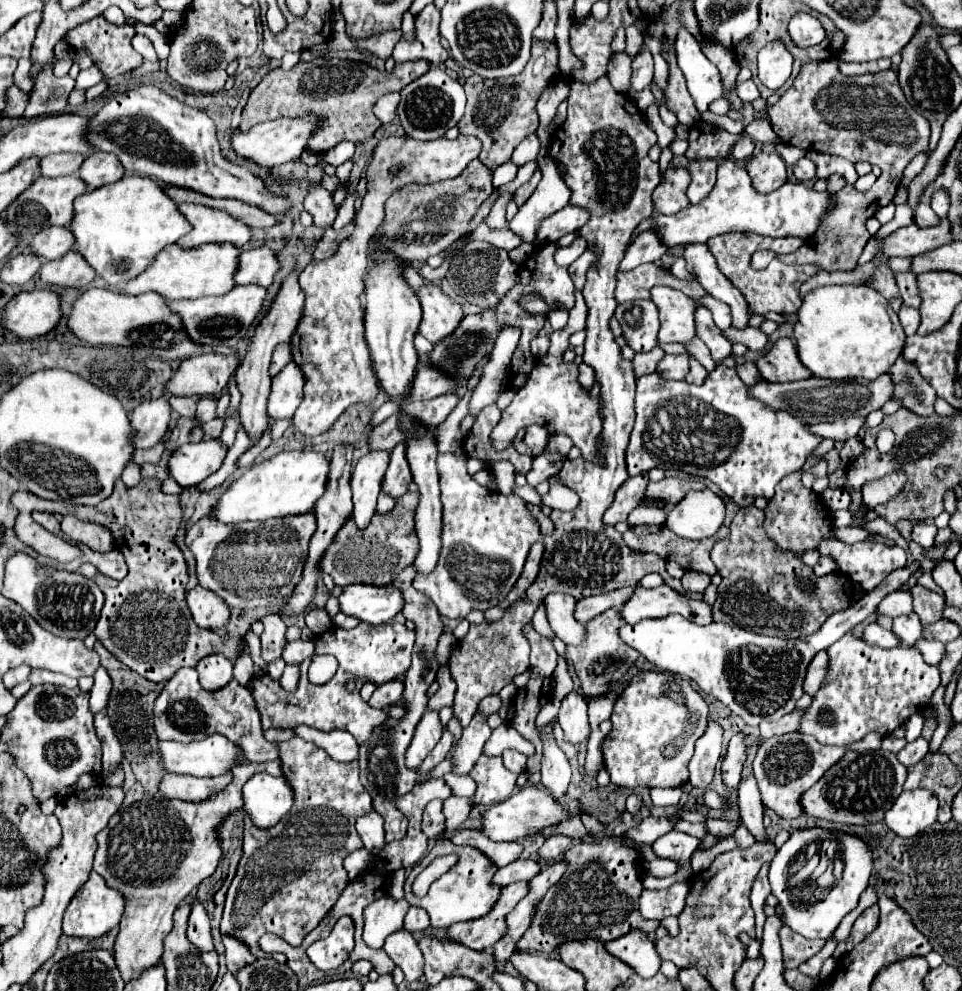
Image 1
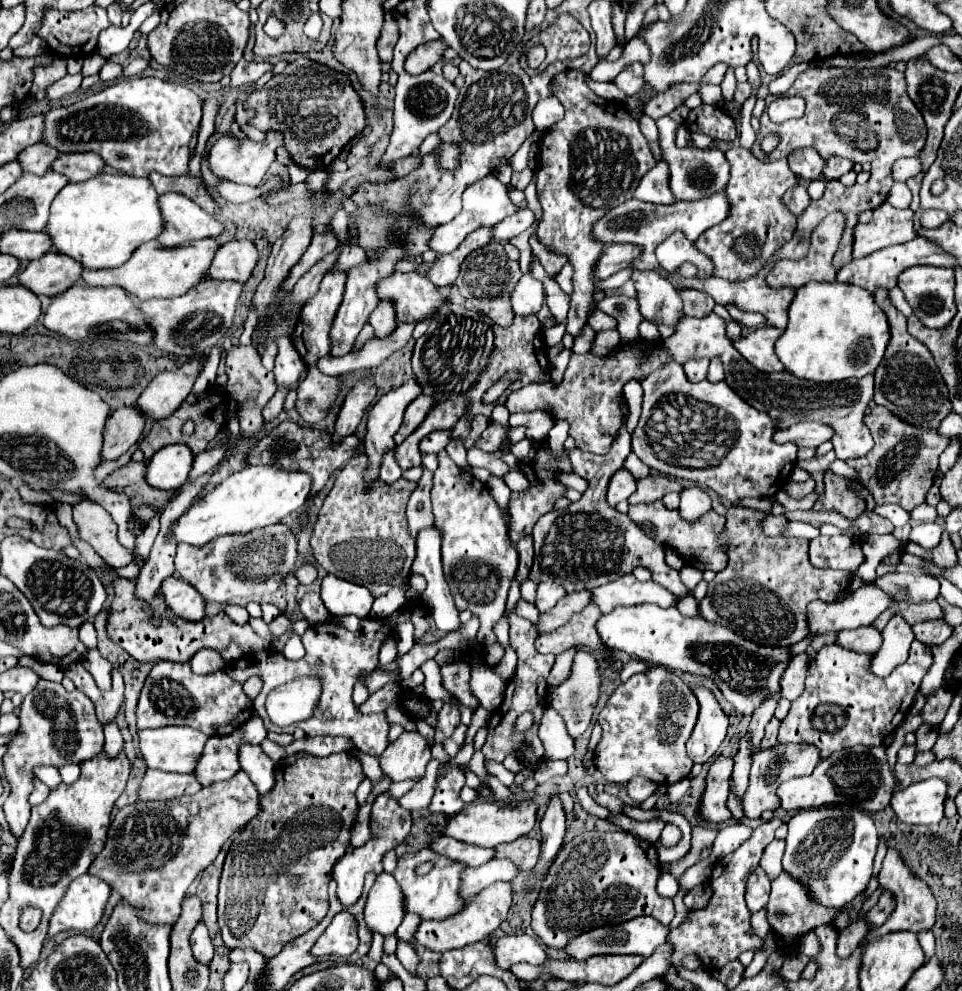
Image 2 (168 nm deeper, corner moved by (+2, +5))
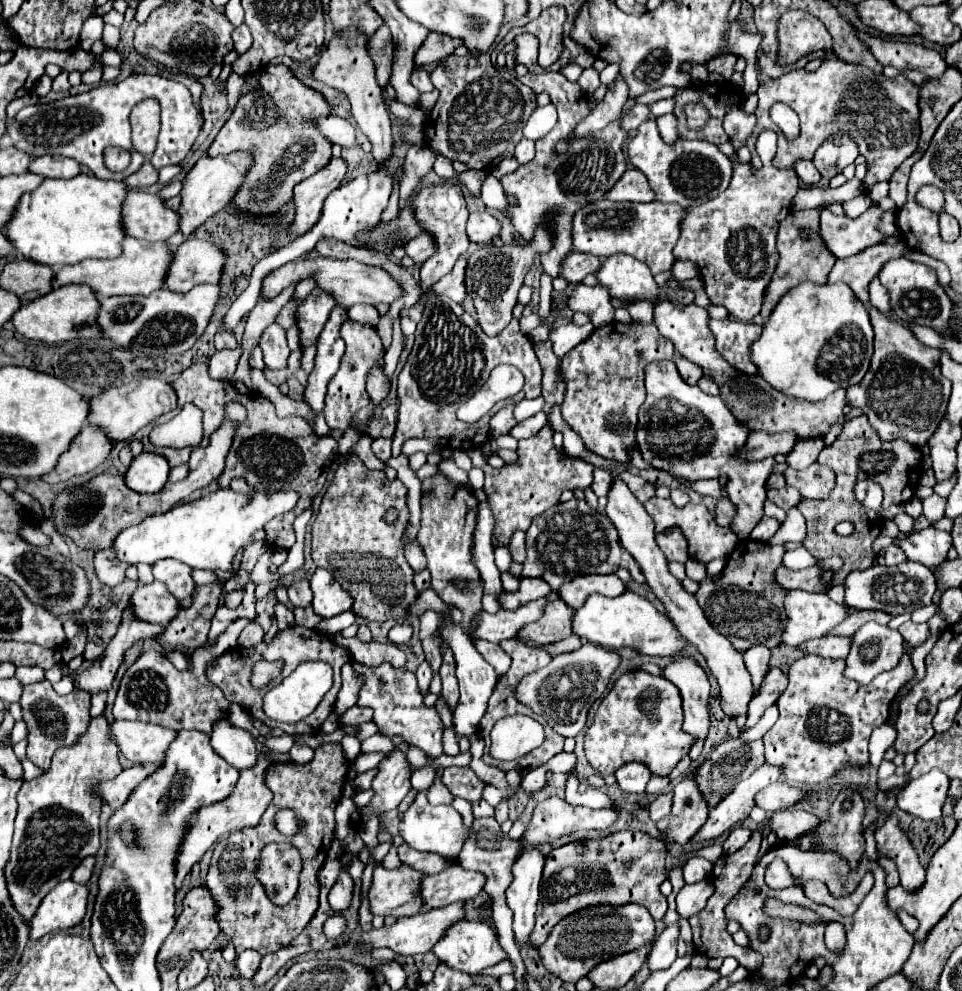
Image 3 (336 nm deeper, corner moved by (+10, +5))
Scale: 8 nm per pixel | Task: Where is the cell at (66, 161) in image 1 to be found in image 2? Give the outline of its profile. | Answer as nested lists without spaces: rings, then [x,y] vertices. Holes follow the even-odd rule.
[[[33,144],[31,148],[23,148],[23,152],[19,152],[19,164],[23,172],[31,172],[39,176],[49,170],[55,158],[57,158],[57,150],[45,144]]]

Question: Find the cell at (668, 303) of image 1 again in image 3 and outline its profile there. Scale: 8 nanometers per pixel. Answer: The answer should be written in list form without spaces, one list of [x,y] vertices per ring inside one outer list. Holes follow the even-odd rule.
[[[609,256],[607,260],[603,260],[603,266],[595,276],[599,284],[623,304],[633,304],[641,300],[657,304],[661,298],[661,292],[649,268],[631,256]]]

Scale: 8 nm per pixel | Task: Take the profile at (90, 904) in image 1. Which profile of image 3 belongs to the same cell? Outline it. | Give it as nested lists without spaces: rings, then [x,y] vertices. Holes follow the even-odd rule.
[[[73,880],[59,882],[41,902],[31,920],[31,940],[39,940],[55,930],[67,930],[81,924],[87,912],[89,890]]]

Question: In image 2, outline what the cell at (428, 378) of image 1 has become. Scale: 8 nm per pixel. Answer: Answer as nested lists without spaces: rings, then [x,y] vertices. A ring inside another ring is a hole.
[[[409,380],[401,388],[393,388],[369,412],[367,436],[365,436],[365,454],[369,458],[369,468],[365,470],[365,480],[371,482],[379,476],[379,464],[383,454],[393,448],[393,434],[399,430],[403,412],[415,396],[421,394],[421,388],[415,380]]]

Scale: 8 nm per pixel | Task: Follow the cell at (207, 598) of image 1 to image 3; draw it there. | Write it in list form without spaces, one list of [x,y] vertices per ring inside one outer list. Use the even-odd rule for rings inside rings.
[[[159,580],[151,584],[139,584],[131,596],[131,606],[135,608],[141,620],[147,620],[159,626],[167,626],[181,610],[179,600]]]

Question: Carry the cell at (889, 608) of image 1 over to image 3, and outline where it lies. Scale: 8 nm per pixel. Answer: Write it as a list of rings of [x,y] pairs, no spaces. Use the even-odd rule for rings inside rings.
[[[803,590],[787,592],[785,610],[789,620],[783,632],[783,644],[789,646],[821,638],[849,616],[847,604],[837,604],[827,594],[811,594]]]

